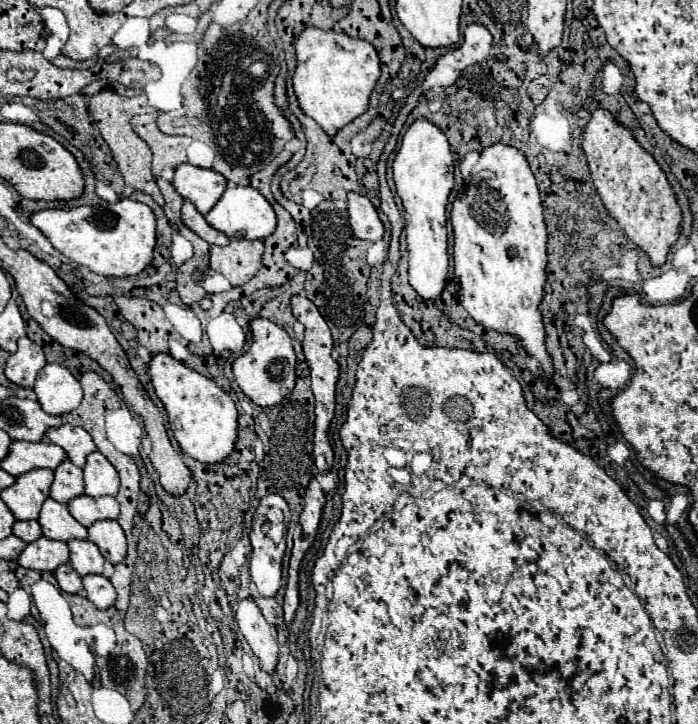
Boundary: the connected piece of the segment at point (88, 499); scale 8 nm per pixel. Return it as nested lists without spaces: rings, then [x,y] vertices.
[[[78,496],[70,504],[70,514],[82,524],[82,526],[92,526],[98,520],[116,520],[120,514],[118,502],[114,496]]]

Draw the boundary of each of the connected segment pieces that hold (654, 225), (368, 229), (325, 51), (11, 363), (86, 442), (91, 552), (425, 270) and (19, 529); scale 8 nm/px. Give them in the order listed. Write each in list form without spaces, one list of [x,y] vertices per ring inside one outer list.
[[[594,110],[584,128],[584,152],[588,168],[608,214],[622,226],[626,236],[642,248],[652,266],[662,266],[682,230],[682,210],[660,164],[648,154],[608,110]]]
[[[350,192],[348,194],[348,214],[350,214],[350,226],[356,238],[374,242],[384,236],[384,226],[378,218],[378,212],[366,196]]]
[[[306,28],[296,40],[296,58],[298,64],[296,64],[296,74],[292,78],[292,84],[294,84],[298,104],[306,116],[312,116],[324,128],[324,132],[328,132],[328,136],[336,136],[342,126],[346,126],[348,122],[352,122],[354,118],[362,116],[368,110],[370,94],[376,86],[376,80],[380,78],[380,60],[372,44],[350,38],[344,32],[338,34],[334,30]]]
[[[20,338],[16,354],[12,354],[6,364],[6,378],[18,386],[32,386],[44,364],[42,348],[30,338]]]
[[[62,424],[60,428],[48,430],[46,438],[50,442],[62,446],[66,450],[68,458],[80,468],[86,464],[86,456],[96,450],[96,444],[94,444],[92,436],[84,428],[72,426],[72,424]]]
[[[70,540],[70,564],[80,574],[102,574],[104,568],[104,556],[100,554],[98,546],[90,540]]]
[[[426,118],[416,120],[404,134],[394,158],[394,184],[406,212],[408,282],[424,300],[440,298],[448,274],[448,230],[446,206],[454,188],[454,158],[440,128]]]
[[[26,520],[26,522],[14,524],[14,534],[24,542],[34,542],[42,536],[42,530],[40,530],[40,524],[36,520]]]

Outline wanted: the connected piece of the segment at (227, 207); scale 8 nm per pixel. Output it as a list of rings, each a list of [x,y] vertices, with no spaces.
[[[228,184],[226,192],[218,200],[218,204],[206,214],[208,224],[216,230],[224,232],[228,238],[246,238],[246,240],[264,240],[276,228],[276,214],[270,202],[252,186],[236,186]]]

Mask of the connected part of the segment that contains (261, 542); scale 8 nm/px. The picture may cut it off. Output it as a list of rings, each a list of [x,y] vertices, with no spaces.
[[[270,494],[260,500],[260,506],[254,514],[250,542],[252,542],[252,556],[250,556],[250,576],[256,584],[260,596],[276,596],[282,586],[282,558],[284,558],[284,534],[290,522],[290,508],[280,494]]]

